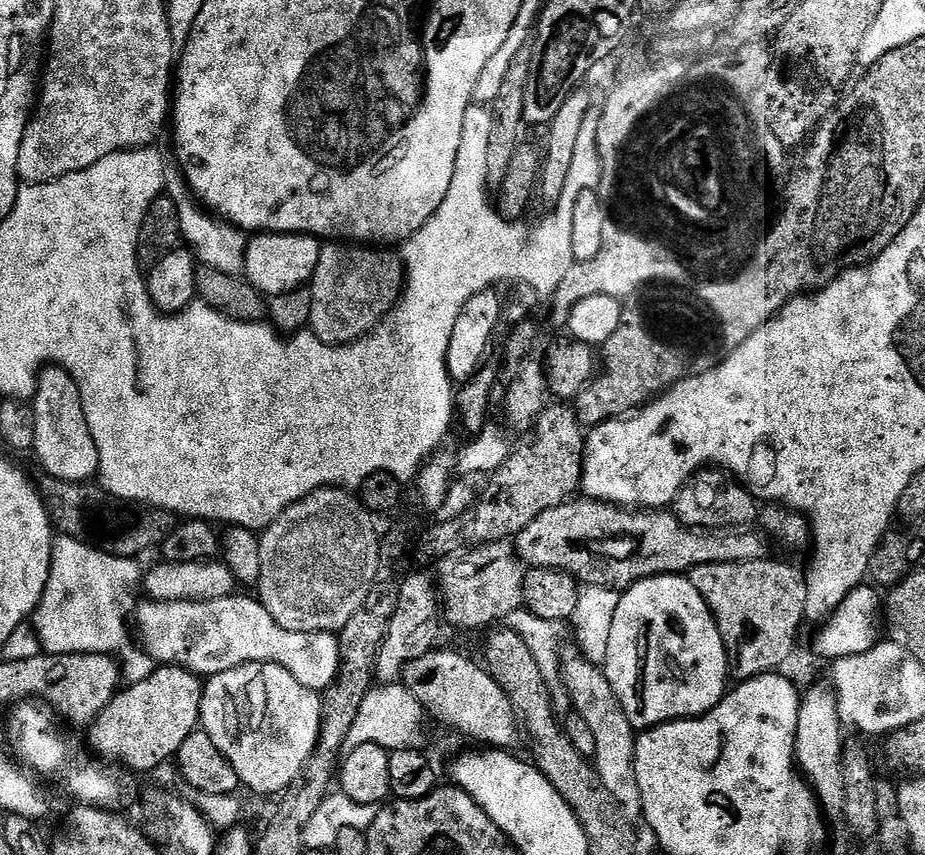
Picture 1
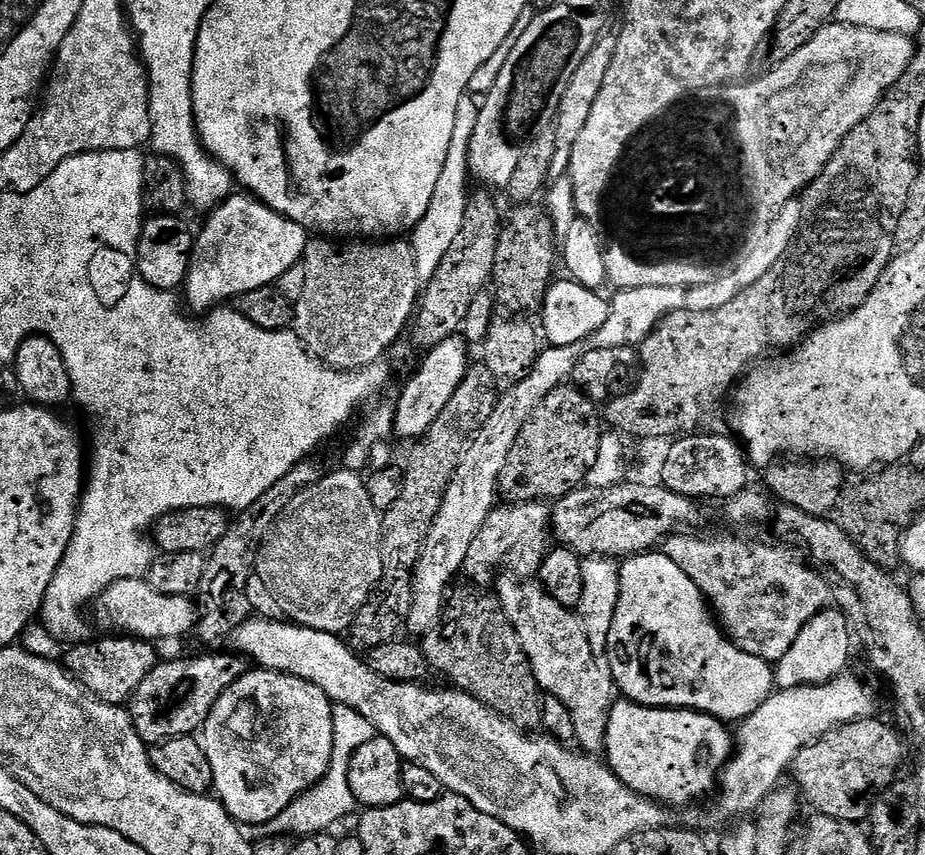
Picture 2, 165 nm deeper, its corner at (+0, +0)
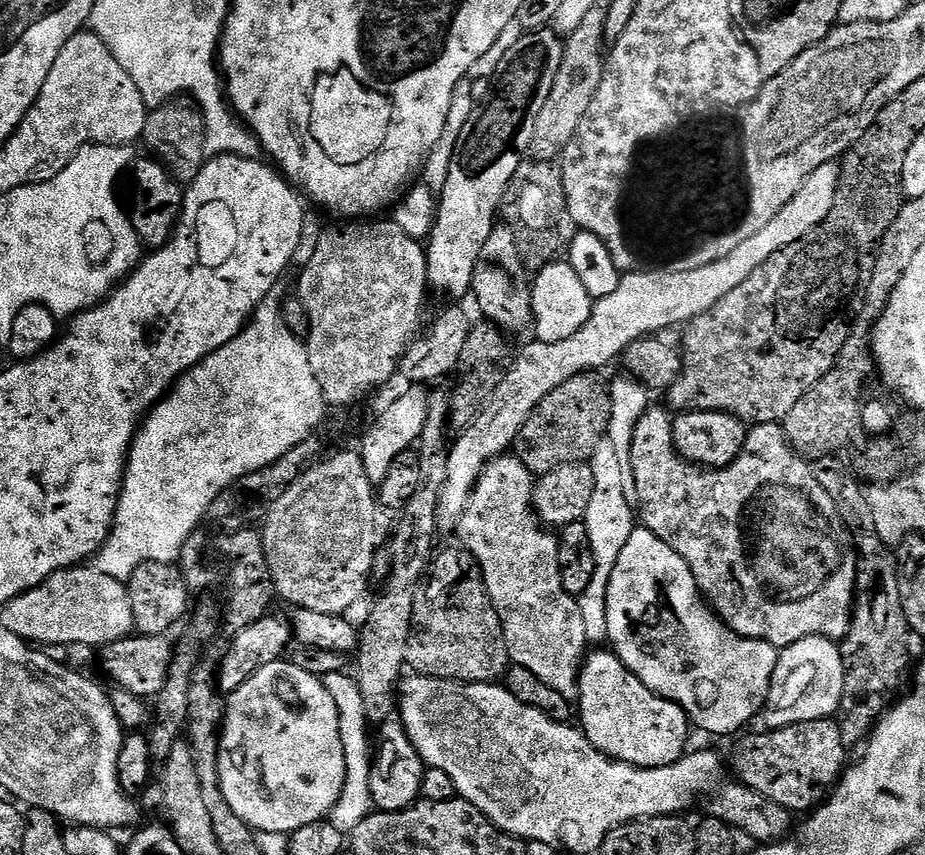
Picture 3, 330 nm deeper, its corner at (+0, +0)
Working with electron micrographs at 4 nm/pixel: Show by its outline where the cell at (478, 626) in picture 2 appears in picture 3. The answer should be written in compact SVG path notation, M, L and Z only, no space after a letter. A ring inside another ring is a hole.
M462 546L455 547L435 557L434 567L423 585L422 595L416 601L412 637L408 643L407 667L418 676L459 680L461 684L490 684L499 681L510 668L502 622L498 618L498 610L494 610L492 600L488 597L478 562Z

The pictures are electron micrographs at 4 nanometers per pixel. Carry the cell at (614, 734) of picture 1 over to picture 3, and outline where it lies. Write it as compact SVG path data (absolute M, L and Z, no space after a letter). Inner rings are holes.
M505 454L499 456L496 460L492 460L486 467L484 467L483 474L478 478L476 488L472 491L472 497L464 511L464 516L460 519L460 526L458 529L458 535L460 535L459 543L474 559L476 559L478 566L482 570L488 597L492 600L494 610L498 610L498 618L502 622L502 630L504 631L506 646L508 647L509 661L515 666L524 667L526 670L530 670L530 673L534 674L535 677L540 678L546 686L550 686L551 690L556 690L558 694L562 694L563 698L572 702L575 701L580 694L580 672L584 666L586 657L589 655L590 645L586 638L586 626L582 623L580 601L577 597L566 594L566 590L562 586L562 574L560 573L560 541L547 527L545 527L545 525L541 524L532 507L533 487L534 474L514 454Z

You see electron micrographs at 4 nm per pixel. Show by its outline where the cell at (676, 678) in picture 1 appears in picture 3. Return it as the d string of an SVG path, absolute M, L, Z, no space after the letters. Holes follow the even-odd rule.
M638 526L630 534L630 542L626 542L626 547L622 554L618 554L618 562L614 565L614 574L610 574L610 586L606 590L606 626L608 627L608 640L611 651L616 657L632 671L636 677L644 683L649 690L657 692L662 698L673 700L679 708L684 709L688 714L689 721L696 724L704 732L709 732L712 736L728 736L731 732L736 732L739 728L744 728L752 719L761 715L763 706L768 701L768 691L772 685L772 679L776 673L776 657L778 649L770 642L761 640L747 640L744 636L729 630L728 625L712 611L706 603L700 588L694 582L694 574L690 574L690 566L662 538L658 538L652 531L643 526Z

